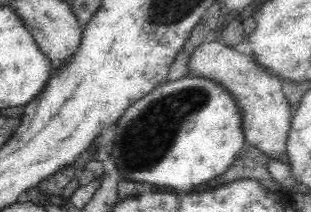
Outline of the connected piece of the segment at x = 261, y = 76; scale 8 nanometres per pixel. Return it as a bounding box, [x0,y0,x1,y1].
[188,40,293,159]

